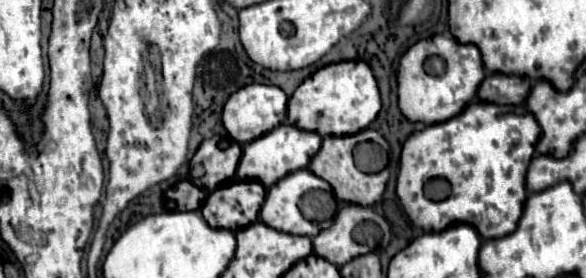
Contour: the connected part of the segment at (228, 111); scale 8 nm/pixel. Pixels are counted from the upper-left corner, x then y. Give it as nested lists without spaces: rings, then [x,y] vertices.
[[[247,85],[235,91],[223,107],[223,125],[229,133],[229,137],[237,143],[251,143],[251,139],[259,139],[259,135],[265,135],[267,131],[281,125],[287,117],[287,95],[283,89],[275,85]]]

